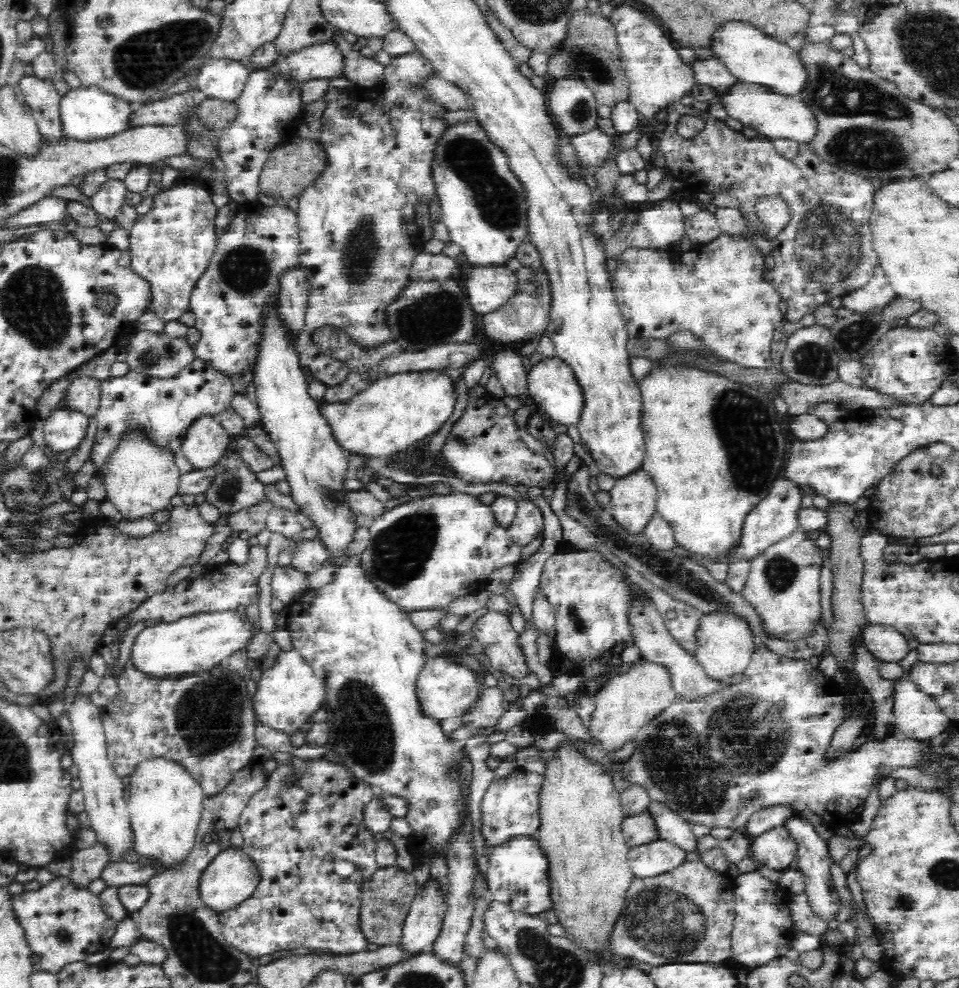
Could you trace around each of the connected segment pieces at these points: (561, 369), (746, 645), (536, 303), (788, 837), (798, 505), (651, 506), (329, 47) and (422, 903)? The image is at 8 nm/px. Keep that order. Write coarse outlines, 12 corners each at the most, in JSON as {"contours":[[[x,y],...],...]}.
{"contours":[[[542,357],[525,390],[554,422],[576,424],[583,400],[567,362]],[[705,615],[696,662],[710,680],[744,672],[757,644],[746,623]],[[542,256],[520,262],[507,301],[482,319],[494,343],[544,334],[552,283]],[[784,823],[751,838],[756,862],[783,871],[797,844]],[[782,474],[748,512],[742,546],[760,554],[799,530],[804,494]],[[640,466],[609,490],[614,519],[640,532],[657,511],[652,473]],[[331,40],[276,66],[299,80],[344,78],[344,51]],[[428,880],[411,902],[397,942],[406,959],[428,953],[447,905]]]}

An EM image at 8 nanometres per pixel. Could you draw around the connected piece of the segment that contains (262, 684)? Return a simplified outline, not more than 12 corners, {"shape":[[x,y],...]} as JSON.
{"shape":[[299,650],[262,671],[256,719],[290,735],[322,708],[325,684]]}

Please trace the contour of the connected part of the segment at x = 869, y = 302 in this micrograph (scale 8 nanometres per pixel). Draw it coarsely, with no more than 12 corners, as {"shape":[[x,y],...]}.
{"shape":[[879,262],[870,280],[842,297],[862,312],[882,306],[895,292]]}

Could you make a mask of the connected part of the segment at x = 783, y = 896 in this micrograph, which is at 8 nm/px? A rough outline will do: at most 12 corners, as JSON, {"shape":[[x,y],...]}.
{"shape":[[736,873],[731,959],[749,971],[784,956],[790,895]]}

